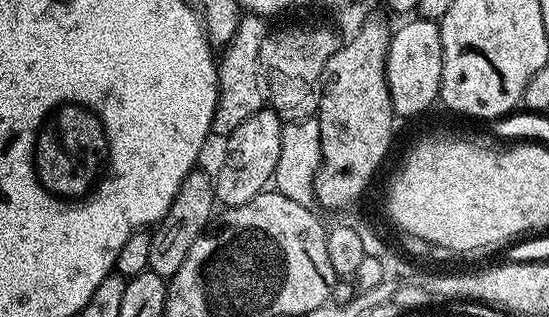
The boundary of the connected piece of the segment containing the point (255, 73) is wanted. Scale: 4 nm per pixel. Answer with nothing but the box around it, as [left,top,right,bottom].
[212,22,270,137]

